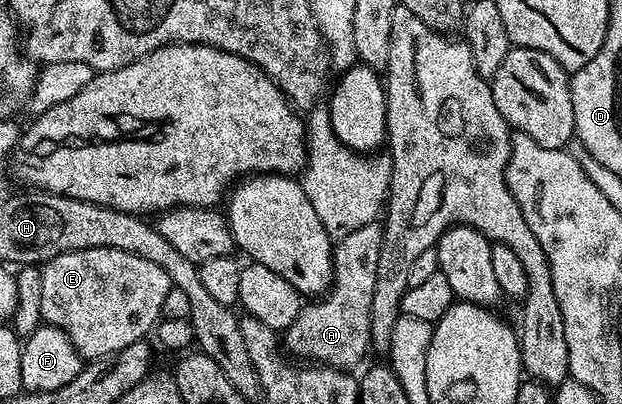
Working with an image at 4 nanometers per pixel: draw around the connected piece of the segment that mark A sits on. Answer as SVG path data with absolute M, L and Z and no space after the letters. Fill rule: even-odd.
M377 221L337 239L333 247L334 276L328 293L311 301L314 302L311 306L303 305L294 323L284 331L284 346L291 355L299 354L302 357L299 359L315 360L335 368L354 368L350 366L356 365L366 350L371 349L372 291L376 289L381 247L382 226Z

